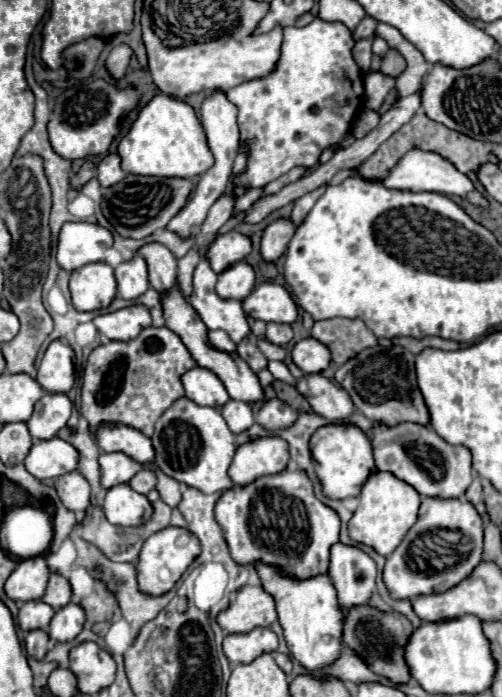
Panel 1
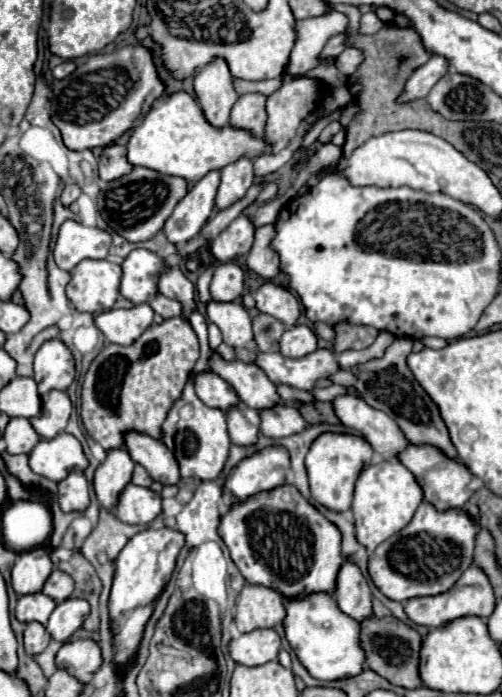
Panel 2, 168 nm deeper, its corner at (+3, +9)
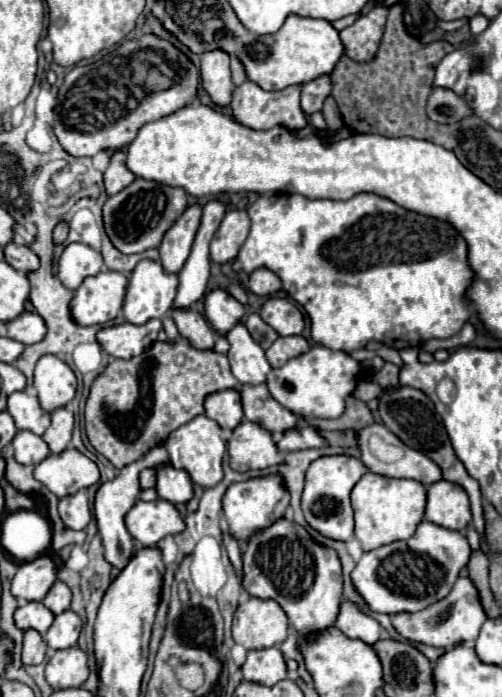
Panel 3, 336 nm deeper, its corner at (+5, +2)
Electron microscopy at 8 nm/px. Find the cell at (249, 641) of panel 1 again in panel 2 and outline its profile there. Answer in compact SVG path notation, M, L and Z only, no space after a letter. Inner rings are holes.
M257 629L229 643L231 657L245 667L257 667L277 659L279 649L281 639L273 629Z

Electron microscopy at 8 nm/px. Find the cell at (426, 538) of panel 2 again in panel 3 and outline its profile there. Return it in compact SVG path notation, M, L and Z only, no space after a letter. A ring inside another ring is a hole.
M423 520L411 538L365 552L351 578L371 610L383 614L419 612L451 592L461 568L467 566L469 556L471 546L463 532L447 530Z

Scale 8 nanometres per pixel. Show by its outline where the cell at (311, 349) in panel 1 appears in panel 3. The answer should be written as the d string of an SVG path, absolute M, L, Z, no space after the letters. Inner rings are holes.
M287 336L287 338L277 338L273 346L267 350L267 360L269 364L283 366L287 360L297 358L309 350L309 342L303 336Z

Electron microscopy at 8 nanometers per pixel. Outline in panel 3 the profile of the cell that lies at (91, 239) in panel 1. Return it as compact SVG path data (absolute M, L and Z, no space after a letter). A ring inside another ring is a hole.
M81 242L67 244L59 258L59 280L69 290L77 290L83 278L99 274L101 270L103 270L103 256L91 246Z

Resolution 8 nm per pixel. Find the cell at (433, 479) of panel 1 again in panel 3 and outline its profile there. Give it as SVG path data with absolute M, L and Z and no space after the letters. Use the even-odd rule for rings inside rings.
M449 480L433 482L427 488L425 518L451 530L463 530L471 522L467 492Z

